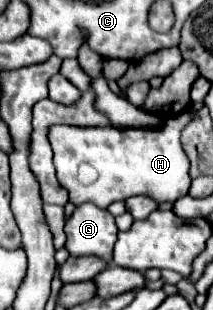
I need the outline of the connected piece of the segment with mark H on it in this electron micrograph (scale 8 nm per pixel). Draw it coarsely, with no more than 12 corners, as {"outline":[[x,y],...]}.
{"outline":[[51,127],[59,183],[75,205],[187,195],[179,135]]}

